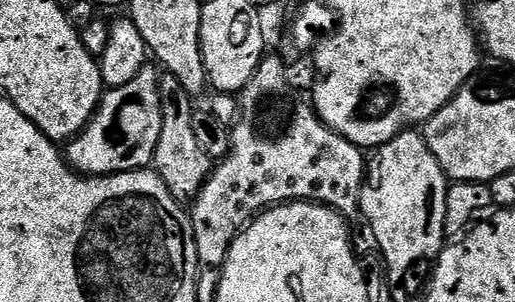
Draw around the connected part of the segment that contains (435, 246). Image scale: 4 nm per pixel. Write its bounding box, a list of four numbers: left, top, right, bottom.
[359,130,449,286]

